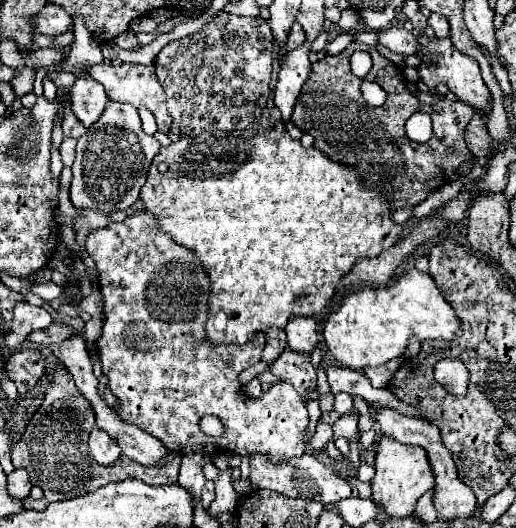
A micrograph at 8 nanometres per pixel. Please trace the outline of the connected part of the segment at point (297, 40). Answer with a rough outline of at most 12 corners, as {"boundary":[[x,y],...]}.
{"boundary":[[296,22],[290,30],[286,50],[294,50],[304,42],[304,32]]}

